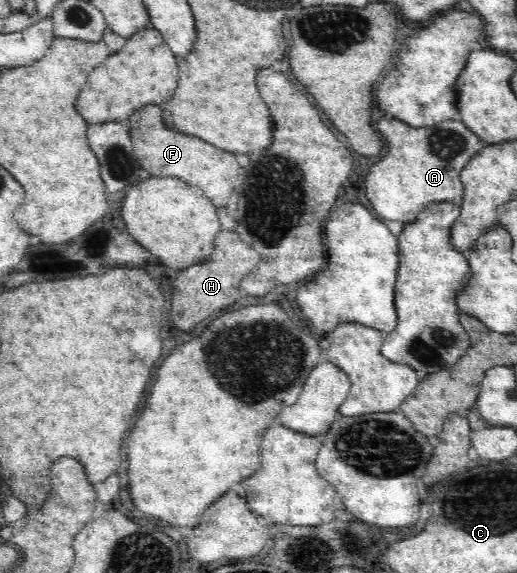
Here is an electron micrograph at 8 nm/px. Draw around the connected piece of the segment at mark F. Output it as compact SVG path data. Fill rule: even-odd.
M154 104L139 108L130 116L128 122L134 154L144 170L154 177L174 176L190 185L204 190L214 206L226 206L230 194L236 188L238 170L240 166L230 152L221 148L214 148L213 144L206 144L196 136L186 136L170 129L164 124L162 110Z

